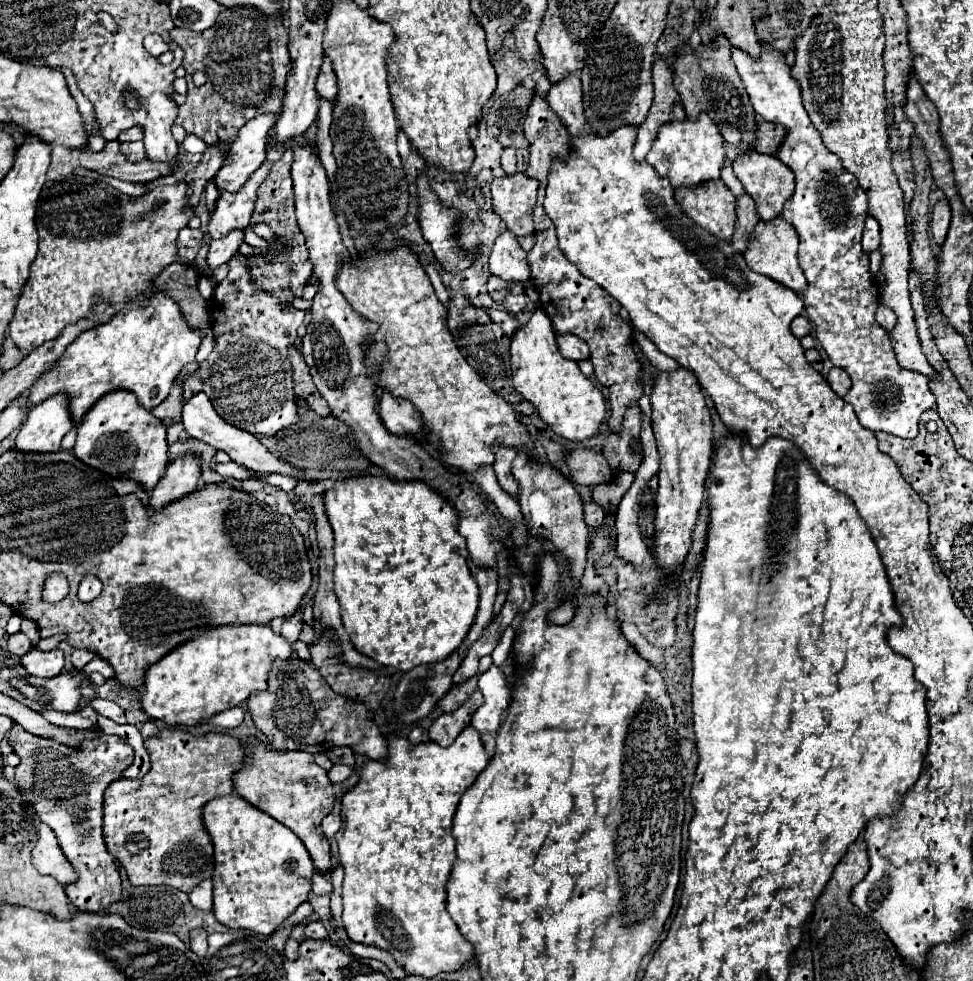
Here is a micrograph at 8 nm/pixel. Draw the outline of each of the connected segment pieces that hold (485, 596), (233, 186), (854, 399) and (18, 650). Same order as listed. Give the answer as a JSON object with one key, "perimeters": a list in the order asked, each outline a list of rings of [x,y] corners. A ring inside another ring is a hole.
{"perimeters":[[[[470,562],[470,570],[472,570],[472,574],[474,574],[476,582],[478,582],[478,588],[480,588],[480,610],[478,610],[476,622],[470,628],[466,640],[470,640],[472,636],[478,638],[482,634],[482,630],[488,626],[490,616],[492,616],[494,596],[496,596],[496,590],[498,590],[498,576],[496,576],[496,572],[492,568],[480,568],[474,562]]],[[[256,116],[240,128],[236,144],[224,158],[222,168],[214,176],[214,184],[222,192],[238,192],[254,170],[266,160],[266,136],[278,116]]],[[[732,46],[732,62],[736,64],[756,114],[788,130],[776,156],[794,172],[796,190],[792,198],[786,200],[782,218],[788,220],[800,236],[798,262],[808,280],[802,298],[806,314],[816,326],[816,338],[832,364],[846,370],[852,378],[852,390],[844,400],[854,406],[864,428],[872,432],[884,430],[900,438],[916,438],[920,414],[932,408],[936,400],[928,388],[928,376],[908,372],[898,364],[888,332],[874,318],[880,292],[870,276],[870,260],[860,242],[864,218],[868,216],[866,192],[860,188],[856,176],[842,168],[840,158],[824,146],[804,110],[800,88],[796,80],[792,80],[780,50],[762,46],[760,56],[752,58],[744,50]]],[[[16,632],[16,634],[12,634],[12,636],[8,638],[8,648],[10,648],[10,652],[12,652],[12,654],[22,656],[24,652],[28,652],[28,648],[32,648],[32,642],[28,640],[28,636],[26,636],[26,634]]]]}

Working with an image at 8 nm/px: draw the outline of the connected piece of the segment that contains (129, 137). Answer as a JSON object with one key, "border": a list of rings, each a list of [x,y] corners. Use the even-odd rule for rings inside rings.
{"border":[[[134,126],[130,129],[124,130],[118,137],[119,142],[133,142],[142,140],[144,136],[142,127]]]}

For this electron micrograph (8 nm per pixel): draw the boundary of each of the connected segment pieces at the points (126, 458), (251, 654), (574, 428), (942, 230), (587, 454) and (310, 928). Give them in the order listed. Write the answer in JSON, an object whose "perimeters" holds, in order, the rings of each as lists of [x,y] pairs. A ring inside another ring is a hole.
{"perimeters":[[[[112,392],[112,396],[104,396],[104,400],[84,416],[84,424],[76,430],[78,440],[72,450],[74,456],[110,478],[130,478],[146,492],[152,492],[166,472],[170,462],[166,426],[152,418],[148,410],[140,408],[140,404],[136,404],[136,396],[130,392]]],[[[248,624],[248,626],[210,628],[208,632],[204,632],[204,636],[196,636],[196,640],[188,640],[188,644],[182,644],[180,648],[176,648],[176,652],[170,652],[168,656],[164,656],[164,660],[156,662],[148,670],[144,682],[146,692],[142,696],[142,708],[148,718],[162,720],[170,726],[200,726],[208,718],[246,702],[254,690],[266,690],[272,662],[276,658],[288,660],[292,652],[294,650],[286,642],[286,638],[276,636],[268,626]]],[[[538,308],[530,322],[516,332],[510,346],[512,354],[512,386],[528,400],[542,422],[546,422],[558,436],[570,442],[584,442],[600,434],[602,422],[606,420],[604,394],[588,380],[576,362],[566,360],[558,354],[552,320]]],[[[944,198],[944,200],[938,200],[934,210],[932,210],[932,234],[934,234],[934,240],[936,244],[942,244],[944,242],[944,236],[948,232],[948,226],[950,226],[950,218],[952,218],[952,212],[950,212],[950,202]]],[[[584,448],[570,452],[568,468],[570,468],[574,482],[578,482],[582,486],[590,486],[590,488],[594,488],[598,484],[608,484],[614,474],[602,454],[584,450]]],[[[310,922],[306,926],[306,936],[312,938],[312,940],[324,940],[328,936],[328,932],[326,932],[326,928],[324,928],[322,922]]]]}

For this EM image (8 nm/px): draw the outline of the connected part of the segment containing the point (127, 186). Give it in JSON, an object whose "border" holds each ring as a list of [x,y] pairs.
{"border":[[[105,177],[105,181],[128,196],[138,197],[148,192],[140,183],[124,182],[114,177]]]}

